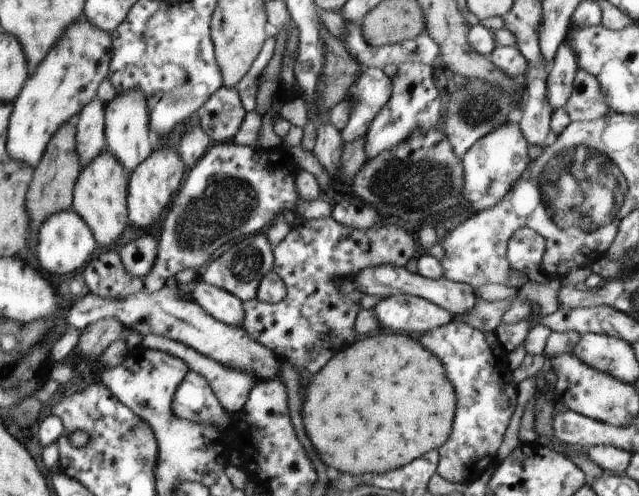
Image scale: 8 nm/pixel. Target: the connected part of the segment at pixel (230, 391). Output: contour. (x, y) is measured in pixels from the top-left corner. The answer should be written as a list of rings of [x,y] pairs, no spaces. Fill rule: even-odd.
[[[146,335],[144,341],[142,341],[142,347],[144,347],[144,349],[152,349],[152,351],[164,351],[164,353],[168,353],[168,355],[172,355],[172,357],[178,357],[178,359],[182,359],[182,361],[188,365],[190,371],[196,371],[196,373],[204,375],[204,379],[206,379],[208,385],[212,387],[212,391],[214,391],[218,403],[220,403],[220,405],[224,407],[224,411],[226,411],[228,415],[232,415],[232,417],[236,417],[236,415],[242,411],[242,407],[244,407],[244,403],[246,403],[246,399],[248,399],[250,389],[258,383],[258,379],[256,379],[254,375],[228,369],[228,367],[224,367],[222,363],[218,363],[218,361],[214,361],[214,359],[210,359],[210,357],[198,353],[196,349],[192,349],[192,347],[188,347],[188,345],[184,345],[184,343],[172,341],[172,339],[168,339],[168,337]]]

